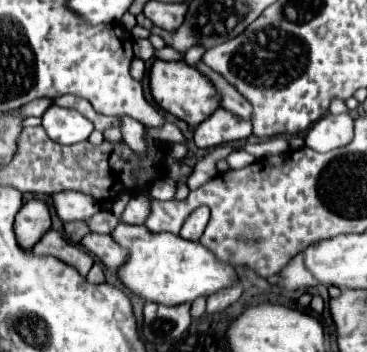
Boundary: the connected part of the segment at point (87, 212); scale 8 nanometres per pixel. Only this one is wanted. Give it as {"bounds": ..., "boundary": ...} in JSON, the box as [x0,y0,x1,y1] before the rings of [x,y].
{"bounds":[52,192,100,222],"boundary":[[[56,192],[52,198],[54,210],[60,216],[62,222],[72,222],[72,220],[88,220],[92,214],[100,210],[100,206],[86,194],[82,192]]]}

